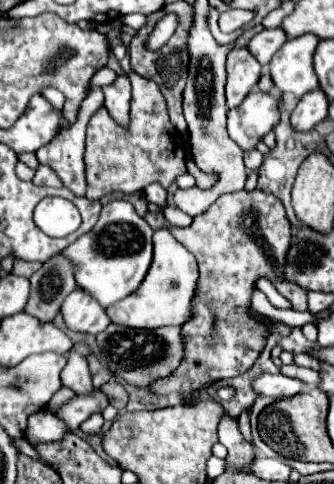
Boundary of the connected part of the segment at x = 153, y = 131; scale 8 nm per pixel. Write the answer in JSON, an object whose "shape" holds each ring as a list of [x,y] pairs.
{"shape":[[[128,74],[132,80],[132,102],[130,102],[130,126],[118,128],[106,108],[100,108],[88,122],[86,132],[86,196],[90,200],[100,200],[110,192],[140,192],[152,182],[160,182],[164,188],[186,172],[186,158],[182,158],[182,148],[176,142],[174,128],[170,124],[164,96],[152,80],[144,80],[138,74]]]}

